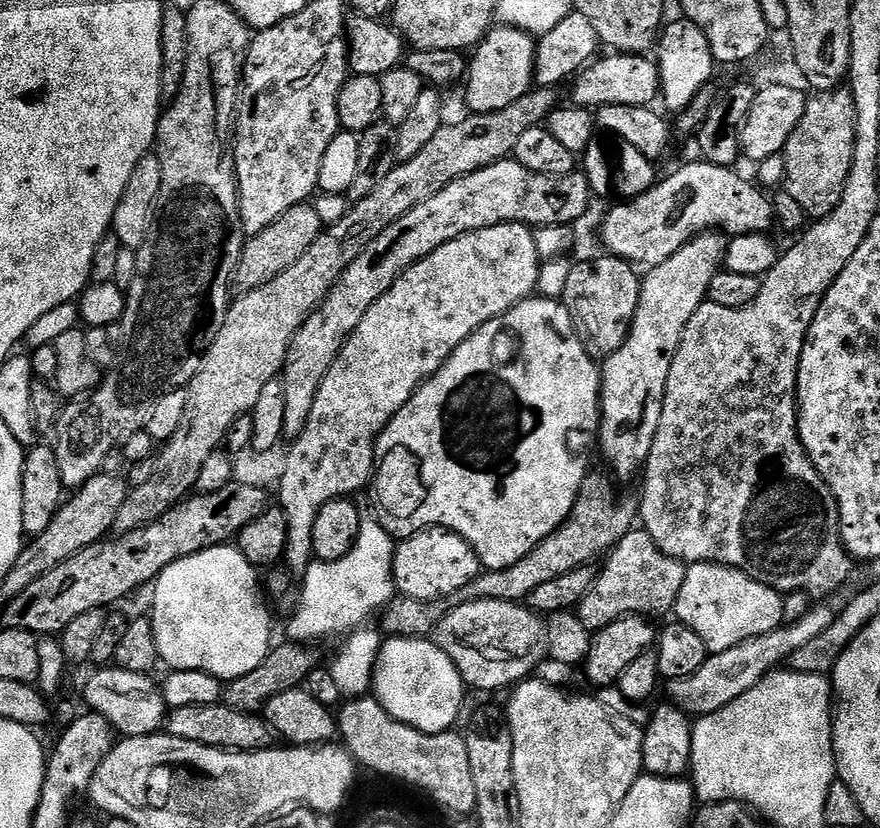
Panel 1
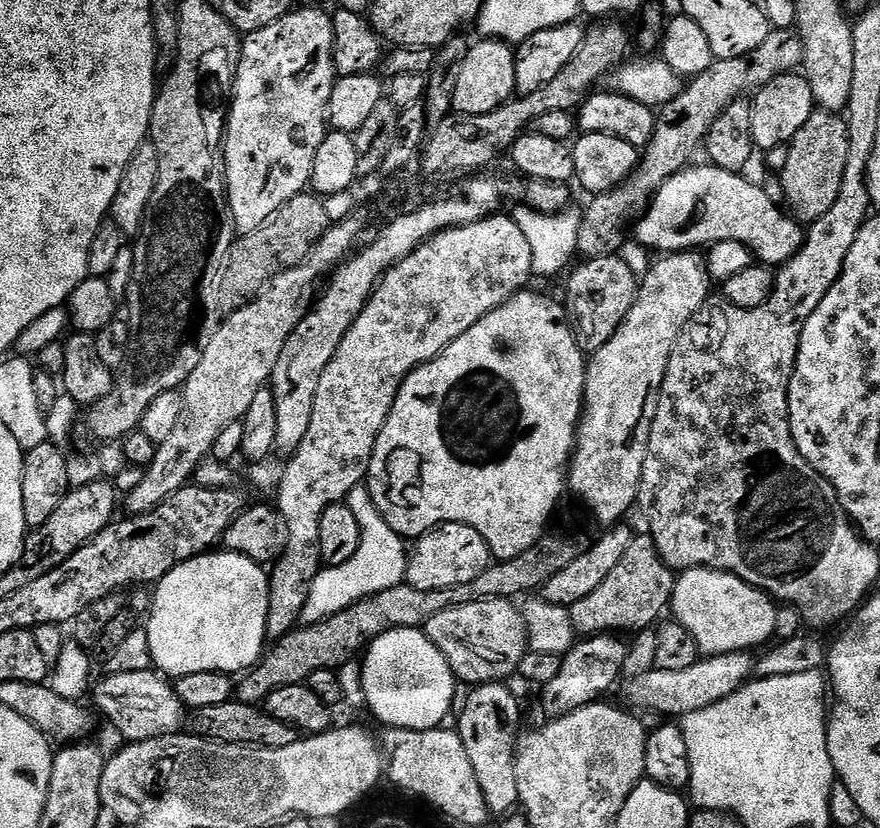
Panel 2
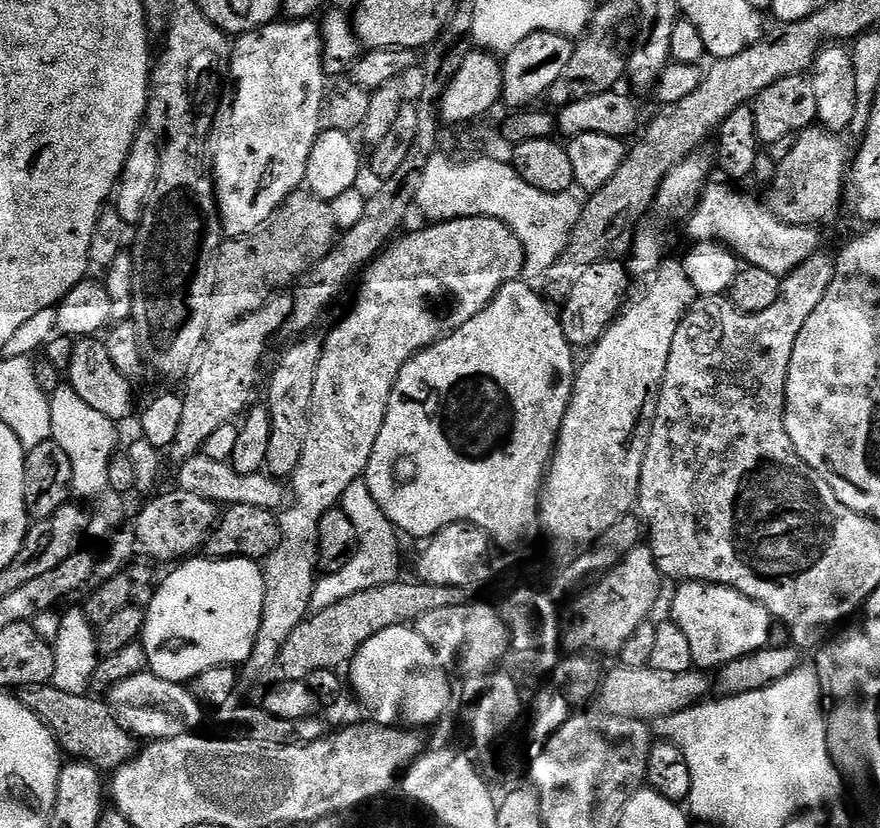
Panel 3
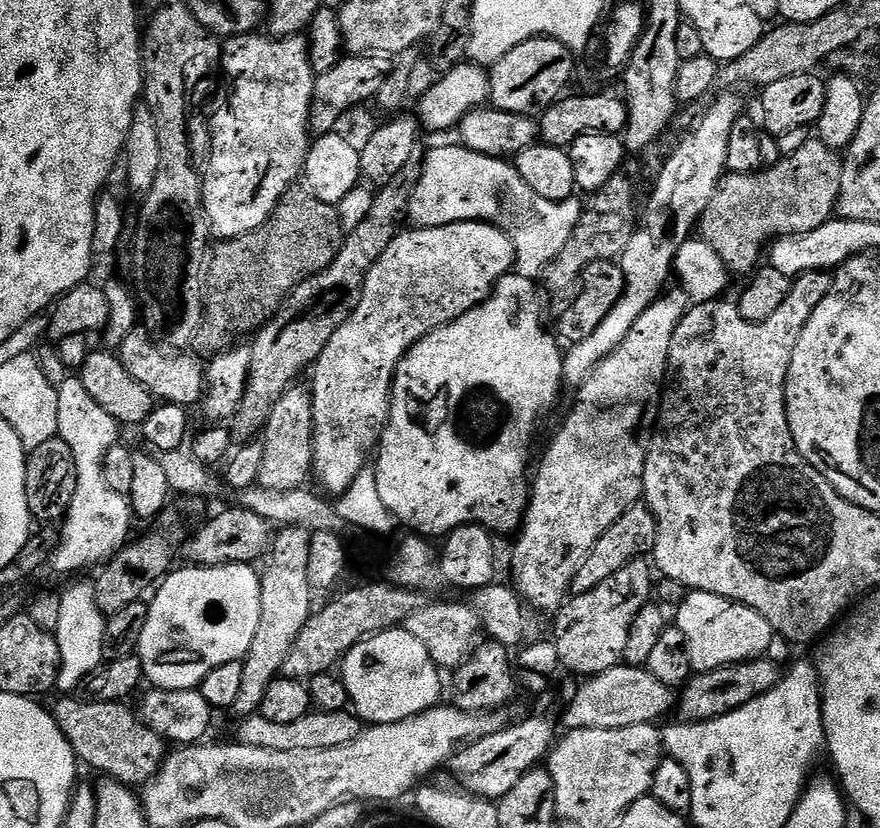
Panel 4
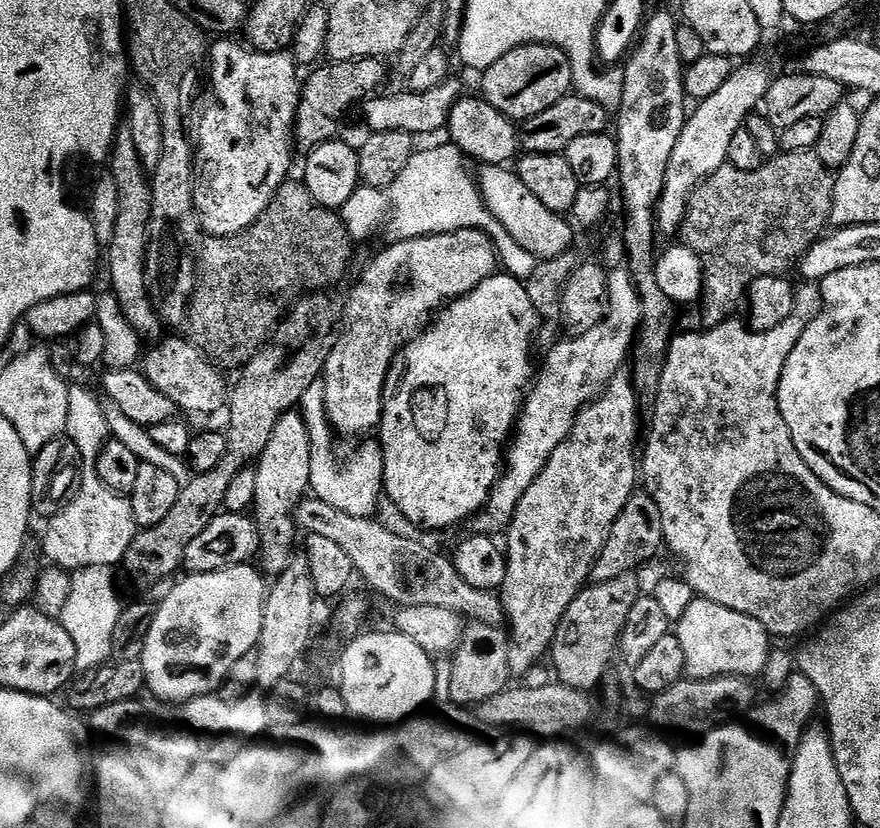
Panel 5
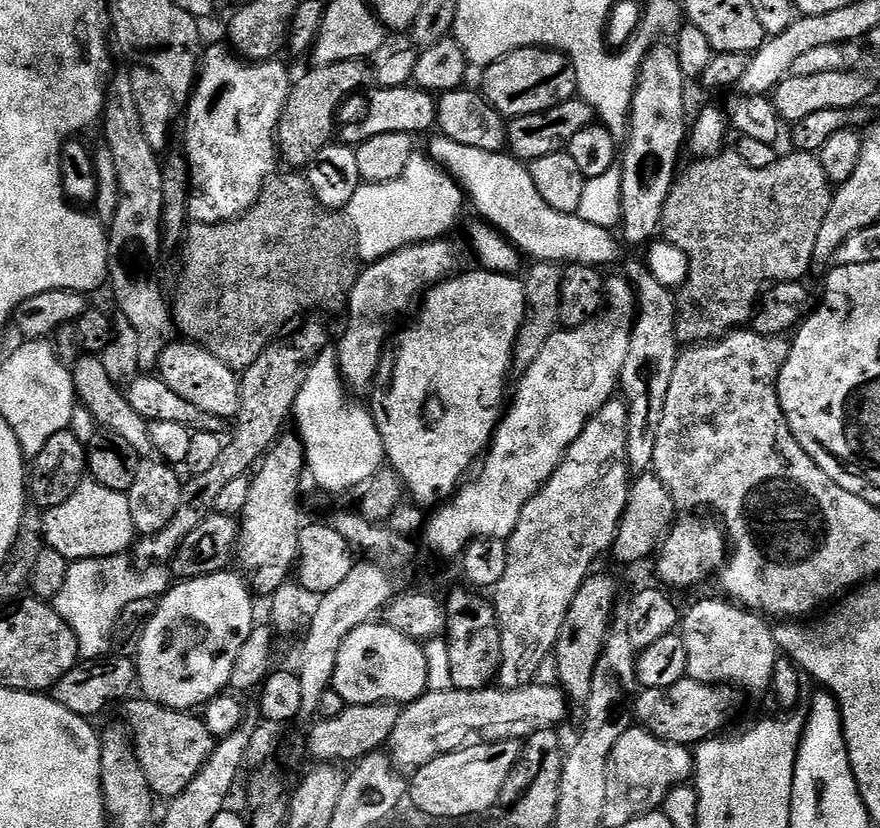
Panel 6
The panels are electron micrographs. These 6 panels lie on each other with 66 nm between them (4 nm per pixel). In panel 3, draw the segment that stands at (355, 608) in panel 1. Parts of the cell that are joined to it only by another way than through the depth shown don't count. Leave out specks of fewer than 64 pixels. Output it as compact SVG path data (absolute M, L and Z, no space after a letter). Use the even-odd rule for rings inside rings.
M363 479L355 480L346 490L342 501L344 513L354 522L358 530L360 546L356 549L354 558L342 566L342 570L325 573L317 579L315 592L312 595L313 611L320 611L336 602L348 598L351 594L361 593L362 590L374 589L375 586L382 586L399 579L400 572L400 540L397 529L382 514L378 502L370 494L367 483Z

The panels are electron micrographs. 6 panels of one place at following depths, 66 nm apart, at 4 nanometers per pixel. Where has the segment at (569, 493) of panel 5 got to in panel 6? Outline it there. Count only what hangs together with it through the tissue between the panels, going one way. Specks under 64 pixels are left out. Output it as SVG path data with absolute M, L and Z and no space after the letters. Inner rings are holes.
M623 399L605 402L588 419L552 477L526 502L518 526L506 541L505 573L494 589L500 624L498 680L503 687L519 688L537 679L536 671L555 649L566 610L593 571L596 555L611 549L630 487L627 429L628 407Z

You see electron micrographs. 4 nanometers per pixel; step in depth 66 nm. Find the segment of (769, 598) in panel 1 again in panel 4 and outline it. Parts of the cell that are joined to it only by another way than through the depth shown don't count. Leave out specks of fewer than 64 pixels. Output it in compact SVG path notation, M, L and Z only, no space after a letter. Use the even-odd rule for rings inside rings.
M688 592L676 612L675 627L686 634L686 650L690 650L693 673L709 672L731 664L746 664L765 655L773 635L770 622L745 604L722 598L718 594Z

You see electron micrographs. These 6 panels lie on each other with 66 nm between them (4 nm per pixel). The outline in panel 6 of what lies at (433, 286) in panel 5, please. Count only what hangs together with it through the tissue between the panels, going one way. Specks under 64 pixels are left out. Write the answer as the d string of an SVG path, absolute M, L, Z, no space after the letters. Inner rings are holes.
M448 238L421 240L419 244L397 248L380 260L371 261L365 267L368 269L365 272L363 269L353 280L346 296L348 329L340 345L334 348L336 363L340 365L340 377L349 389L367 389L377 379L375 376L380 368L380 355L384 352L384 339L391 334L392 327L412 307L412 311L417 307L422 294L427 293L433 284L439 284L457 271L456 248L450 241Z

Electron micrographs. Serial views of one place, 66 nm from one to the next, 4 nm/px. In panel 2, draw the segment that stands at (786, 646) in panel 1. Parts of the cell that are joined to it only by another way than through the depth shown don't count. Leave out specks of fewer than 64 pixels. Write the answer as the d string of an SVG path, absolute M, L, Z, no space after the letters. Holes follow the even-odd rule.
M751 651L731 652L721 656L704 656L694 666L686 670L662 670L655 667L652 671L635 677L628 688L628 696L640 708L657 712L660 718L682 718L694 714L694 710L706 710L722 698L730 698L749 683L754 676L754 656Z

